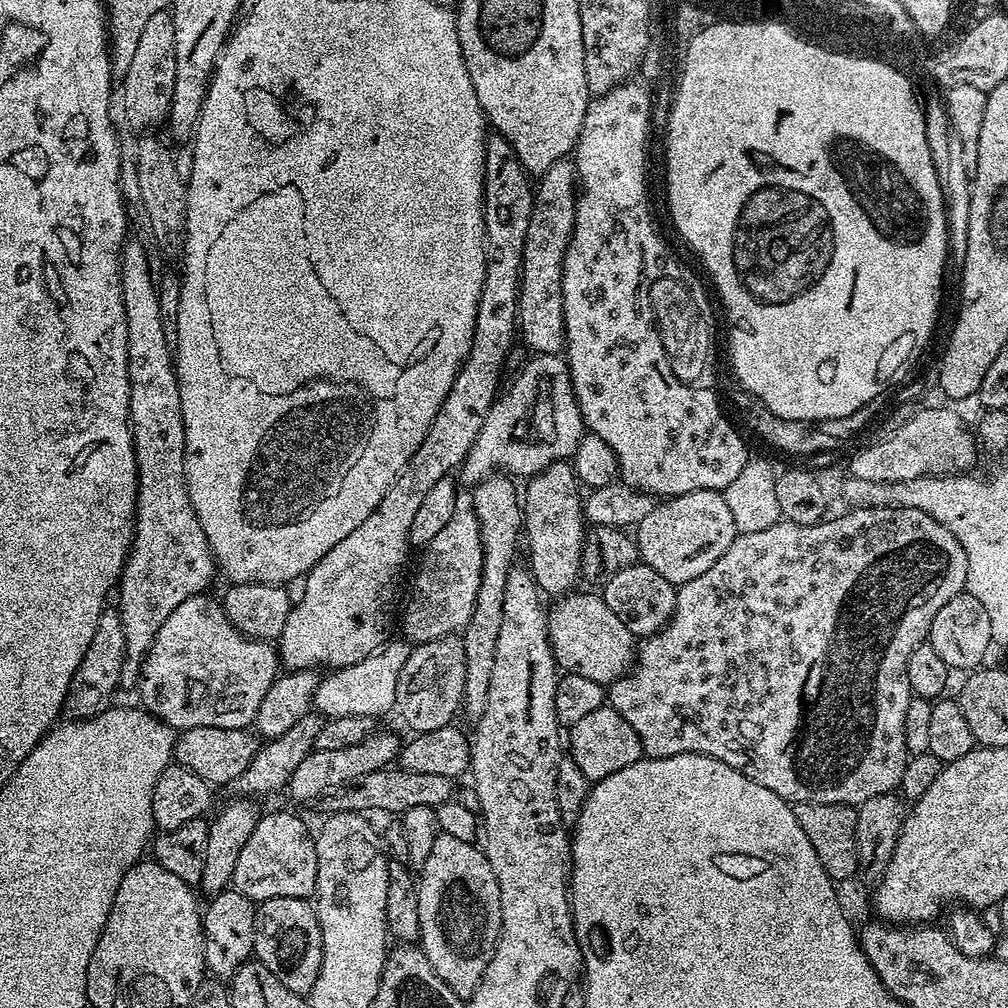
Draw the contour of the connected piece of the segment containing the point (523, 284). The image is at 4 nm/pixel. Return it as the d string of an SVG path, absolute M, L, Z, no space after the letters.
M571 159L554 162L550 170L539 177L532 197L530 226L526 230L526 246L522 254L520 267L520 305L516 307L518 336L525 349L536 354L556 354L564 347L564 315L562 314L562 270L564 269L564 251L572 240L572 227L576 221L576 197L578 181L576 166Z

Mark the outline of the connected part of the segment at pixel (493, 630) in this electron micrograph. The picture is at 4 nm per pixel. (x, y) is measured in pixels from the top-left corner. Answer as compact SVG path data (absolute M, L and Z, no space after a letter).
M493 474L485 480L479 480L471 489L472 504L470 510L478 518L478 526L482 534L482 582L478 586L478 598L474 602L474 610L470 614L470 622L465 626L462 637L466 654L466 680L463 715L469 716L472 722L480 720L486 710L486 698L490 698L490 677L494 674L494 650L498 650L498 634L502 631L502 604L506 602L506 578L513 568L516 558L516 543L521 543L524 527L524 509L522 496L518 491L517 481L507 474Z

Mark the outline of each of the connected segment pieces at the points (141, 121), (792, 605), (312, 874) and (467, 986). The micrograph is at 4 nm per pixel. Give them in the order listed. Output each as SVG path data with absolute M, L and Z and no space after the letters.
M169 11L152 14L138 38L137 50L127 74L122 77L122 104L127 122L142 132L167 117L170 98L173 96L175 75L174 24Z
M856 506L848 511L852 512L844 512L841 516L834 517L833 520L825 518L819 524L795 524L781 518L774 526L766 526L766 530L754 530L754 534L741 532L736 535L734 542L730 542L726 554L722 554L722 558L718 558L718 562L714 562L714 566L710 566L710 570L706 570L706 574L698 574L698 578L690 578L690 582L677 587L676 605L667 624L660 631L651 633L639 641L634 652L634 663L631 669L617 678L613 684L607 685L606 688L607 703L614 710L618 710L618 714L622 714L622 718L626 718L626 722L630 722L630 726L634 726L634 734L638 734L638 738L642 742L645 757L670 758L674 754L686 754L687 752L706 754L710 758L718 758L718 762L726 762L726 766L734 766L734 770L746 774L746 778L758 782L758 786L766 786L766 790L774 790L774 794L778 794L778 798L787 800L793 806L802 802L826 802L827 804L858 806L862 802L866 802L866 798L874 798L874 794L886 794L887 792L896 792L899 789L902 770L906 770L906 762L909 758L906 750L906 738L904 737L906 706L913 697L910 690L910 678L906 678L906 662L910 662L910 654L914 654L916 647L927 641L930 622L934 622L934 614L938 614L938 610L942 610L942 606L946 606L946 602L950 602L950 598L965 591L966 550L962 550L962 542L958 542L958 538L950 530L946 530L946 526L942 522L930 518L930 514L917 508Z
M268 812L260 817L258 826L254 826L254 834L242 846L242 854L238 854L238 863L234 865L231 887L241 892L253 902L270 898L308 898L316 891L318 878L318 858L313 833L292 812Z
M449 832L434 838L430 858L419 869L418 922L419 947L424 949L434 974L462 998L471 998L482 982L482 974L490 962L500 937L502 902L498 878L490 870L490 862L475 843L467 844Z

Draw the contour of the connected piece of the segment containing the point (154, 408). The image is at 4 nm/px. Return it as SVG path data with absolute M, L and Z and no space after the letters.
M129 239L120 249L120 289L126 312L126 350L128 351L128 426L132 429L132 450L136 456L136 515L132 530L132 546L120 572L121 630L124 635L124 665L120 671L121 685L137 687L144 657L155 640L159 628L186 598L205 591L217 575L204 531L188 498L184 481L184 419L180 413L180 388L176 384L176 366L159 318L159 294L148 256L138 241Z

